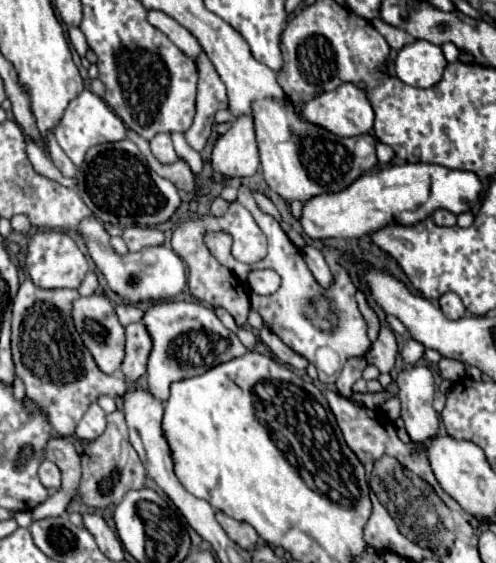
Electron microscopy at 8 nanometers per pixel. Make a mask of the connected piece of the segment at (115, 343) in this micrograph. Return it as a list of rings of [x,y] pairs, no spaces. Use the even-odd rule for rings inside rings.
[[[92,294],[86,298],[78,298],[76,302],[72,302],[72,320],[74,320],[74,326],[84,346],[94,356],[98,368],[106,374],[118,372],[124,360],[124,326],[118,322],[118,316],[112,304],[108,302],[108,298],[104,294]]]

